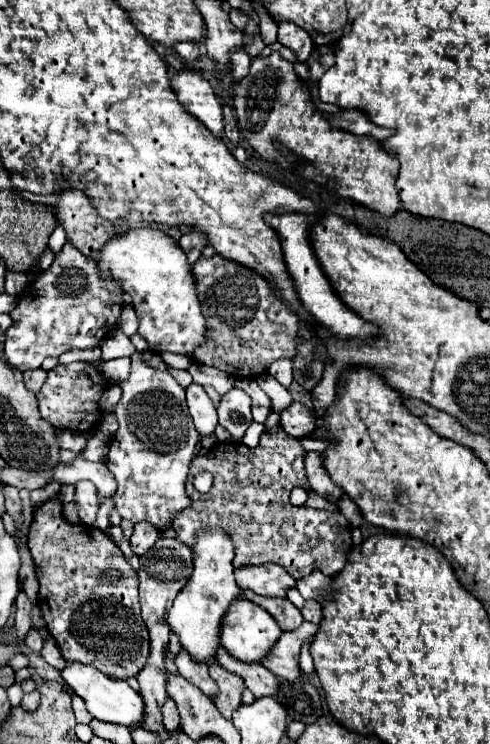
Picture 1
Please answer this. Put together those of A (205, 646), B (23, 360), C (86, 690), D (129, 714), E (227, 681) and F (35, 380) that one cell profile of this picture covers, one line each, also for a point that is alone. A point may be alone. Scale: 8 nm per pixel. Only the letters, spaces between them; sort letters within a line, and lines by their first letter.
A
B
C D
E
F

